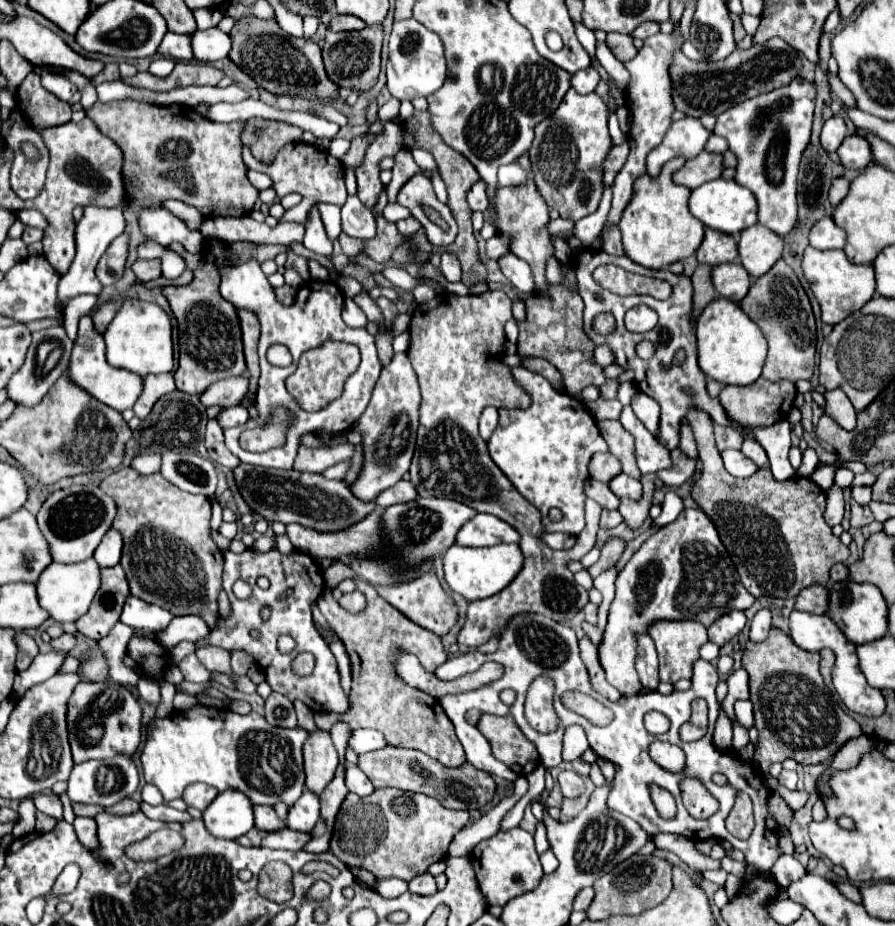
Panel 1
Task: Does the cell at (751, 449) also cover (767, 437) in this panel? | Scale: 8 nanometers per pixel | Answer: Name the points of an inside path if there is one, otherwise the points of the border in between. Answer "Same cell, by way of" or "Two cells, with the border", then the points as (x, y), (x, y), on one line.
Two cells, with the border (756, 440), (757, 442), (759, 442), (759, 444), (761, 444), (761, 446), (764, 448), (764, 451), (767, 453), (768, 467)

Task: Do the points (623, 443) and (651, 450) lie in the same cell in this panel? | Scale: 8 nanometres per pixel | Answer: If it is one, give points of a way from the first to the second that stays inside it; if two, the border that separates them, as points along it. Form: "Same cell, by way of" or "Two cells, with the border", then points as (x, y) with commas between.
Two cells, with the border (619, 419), (625, 430), (631, 433), (635, 439), (634, 455), (642, 475)

